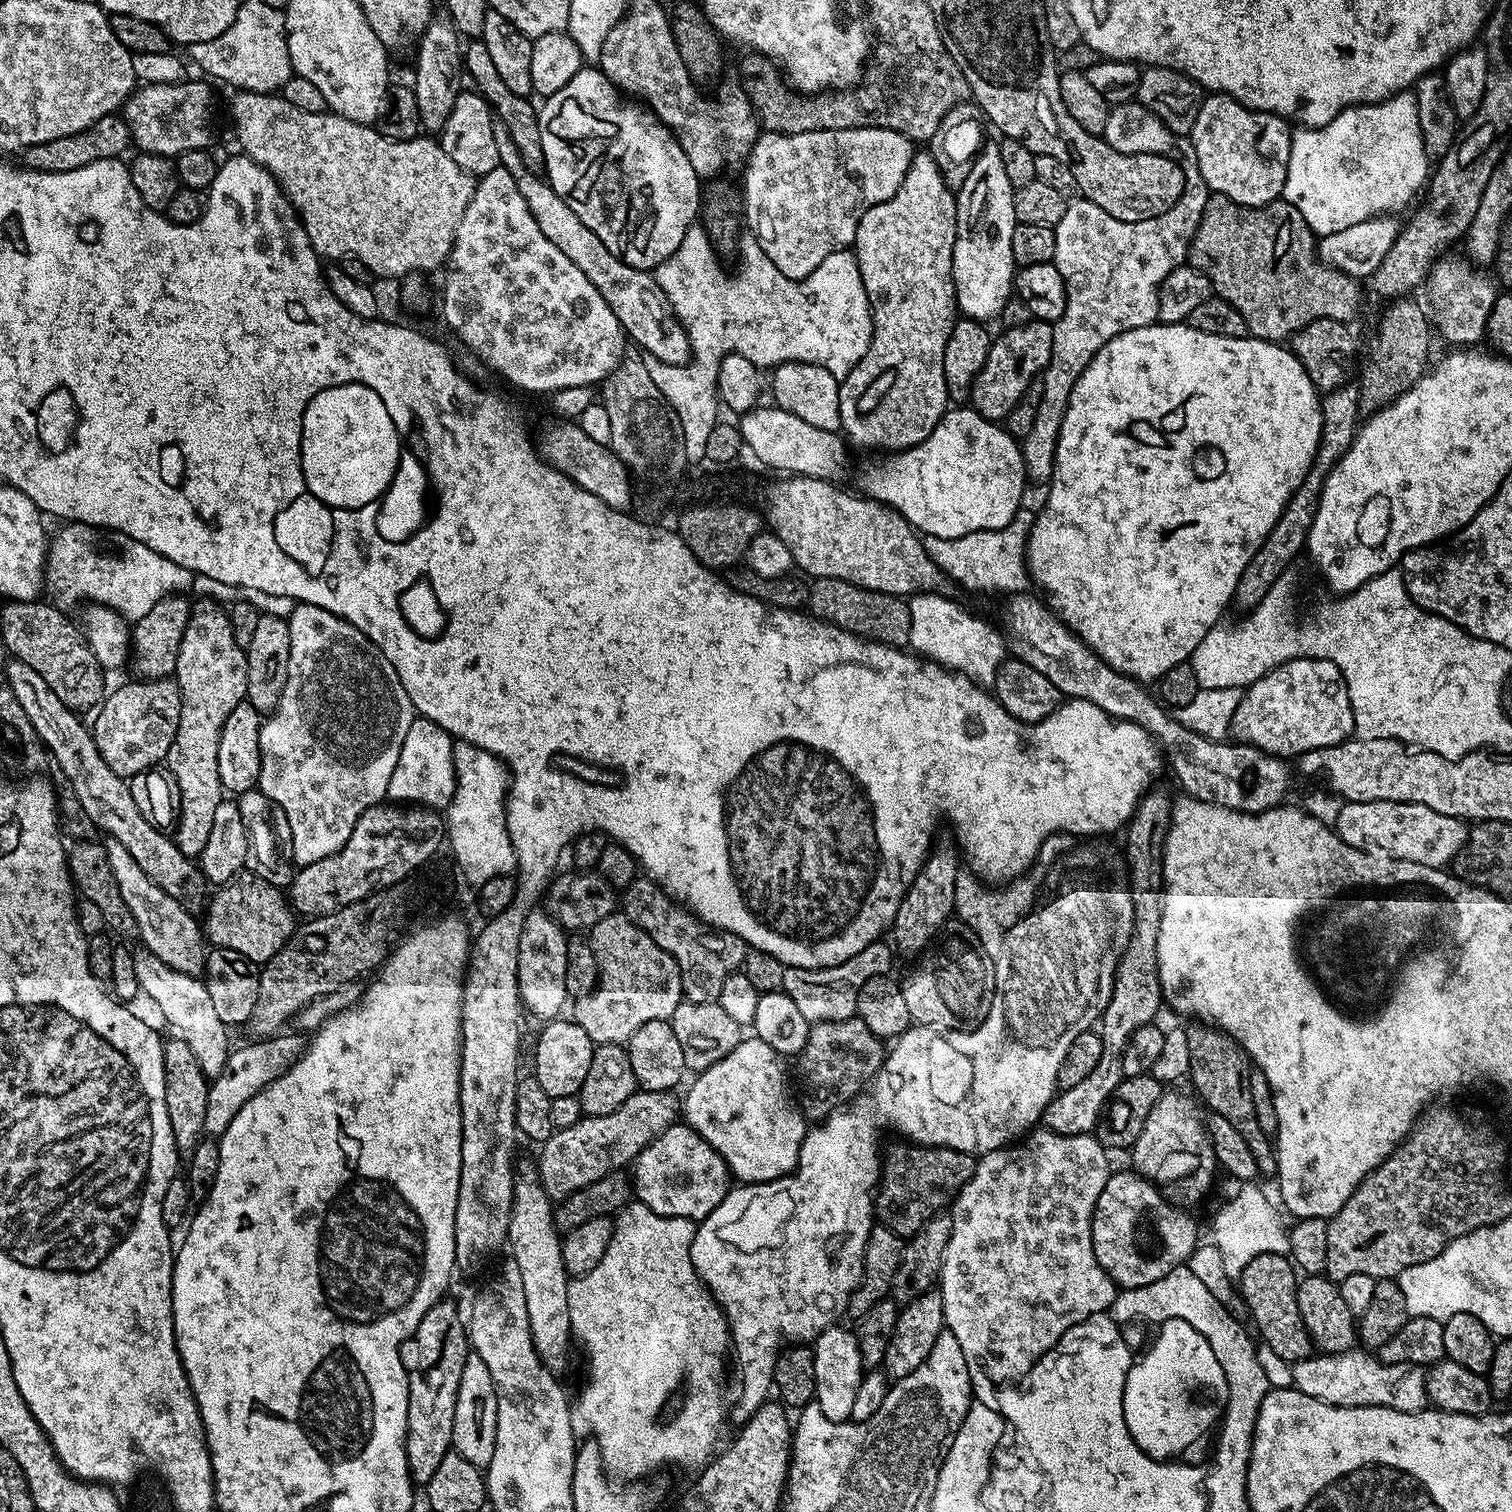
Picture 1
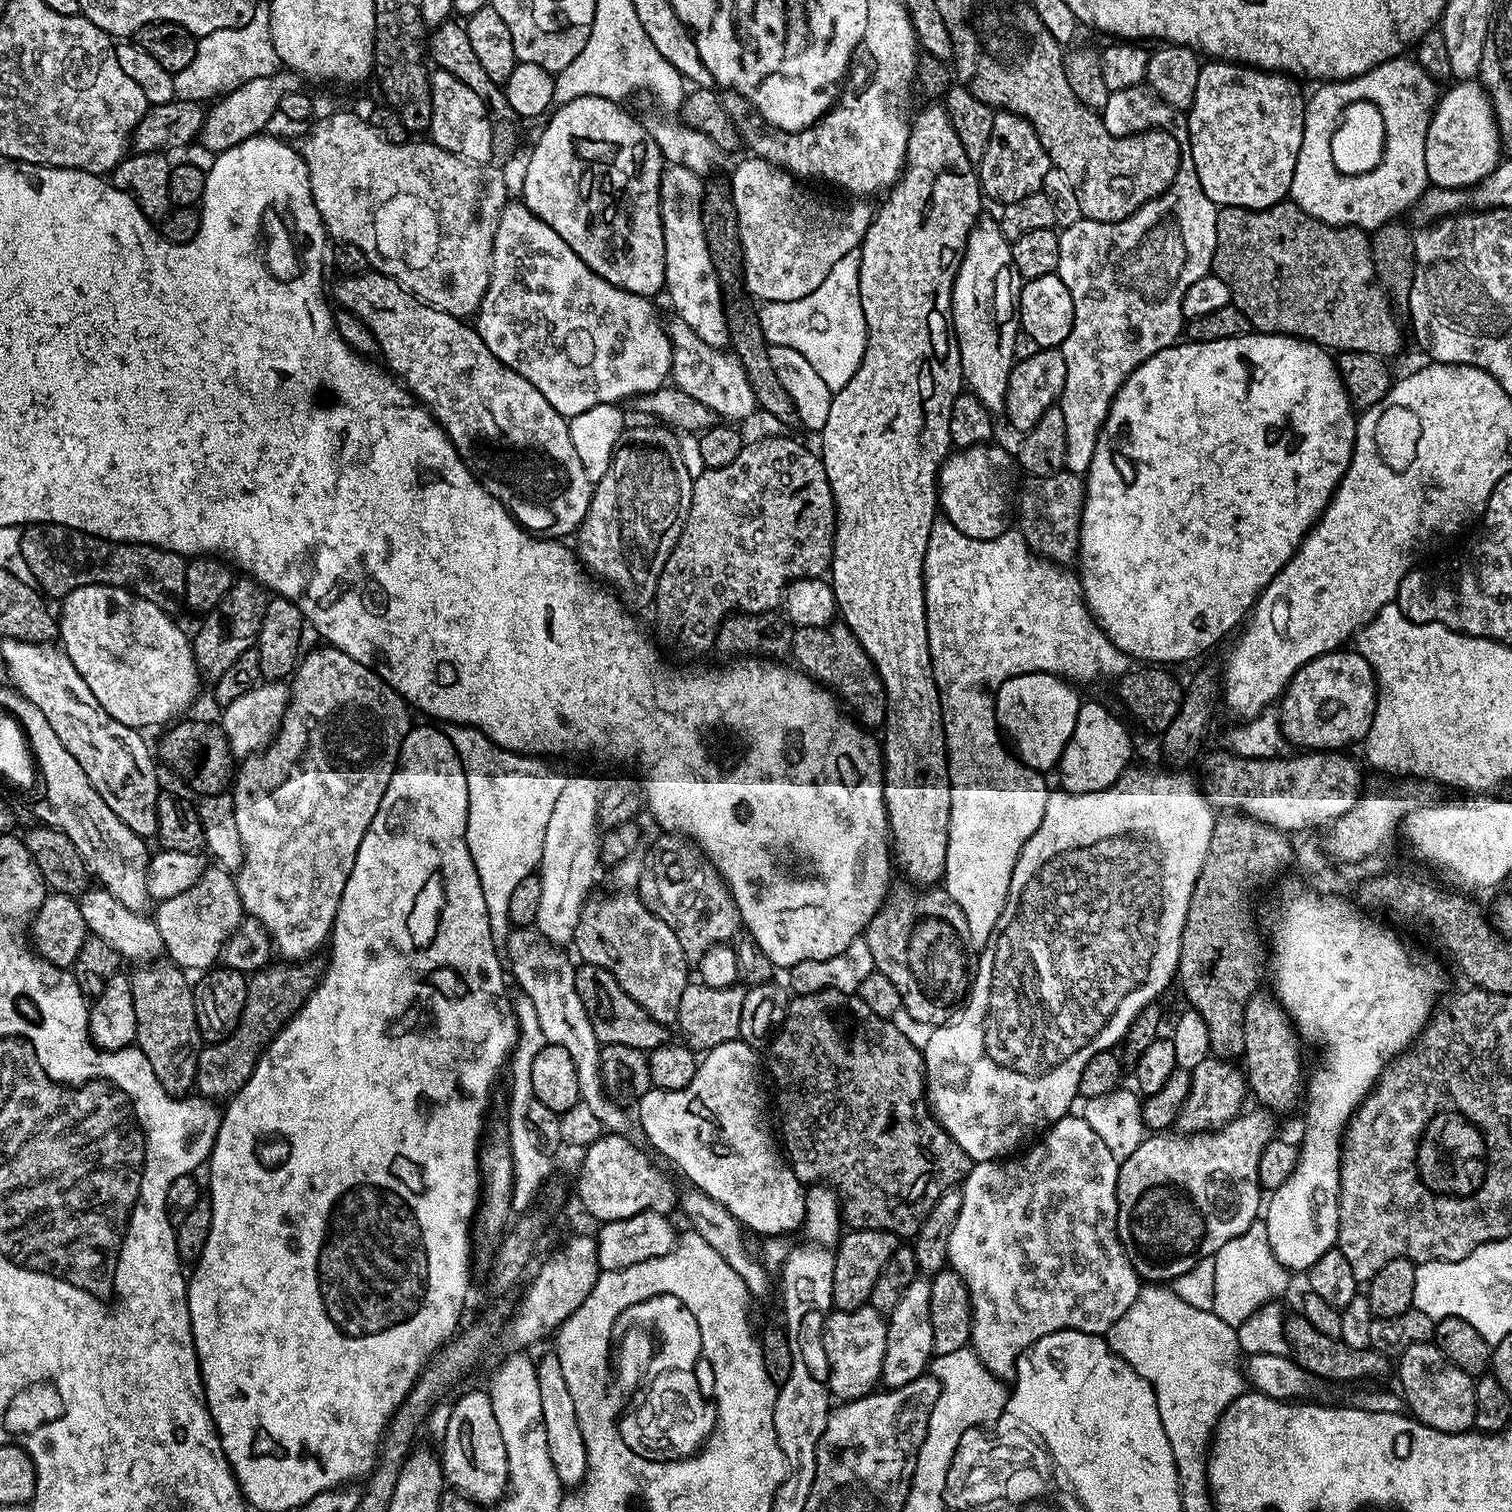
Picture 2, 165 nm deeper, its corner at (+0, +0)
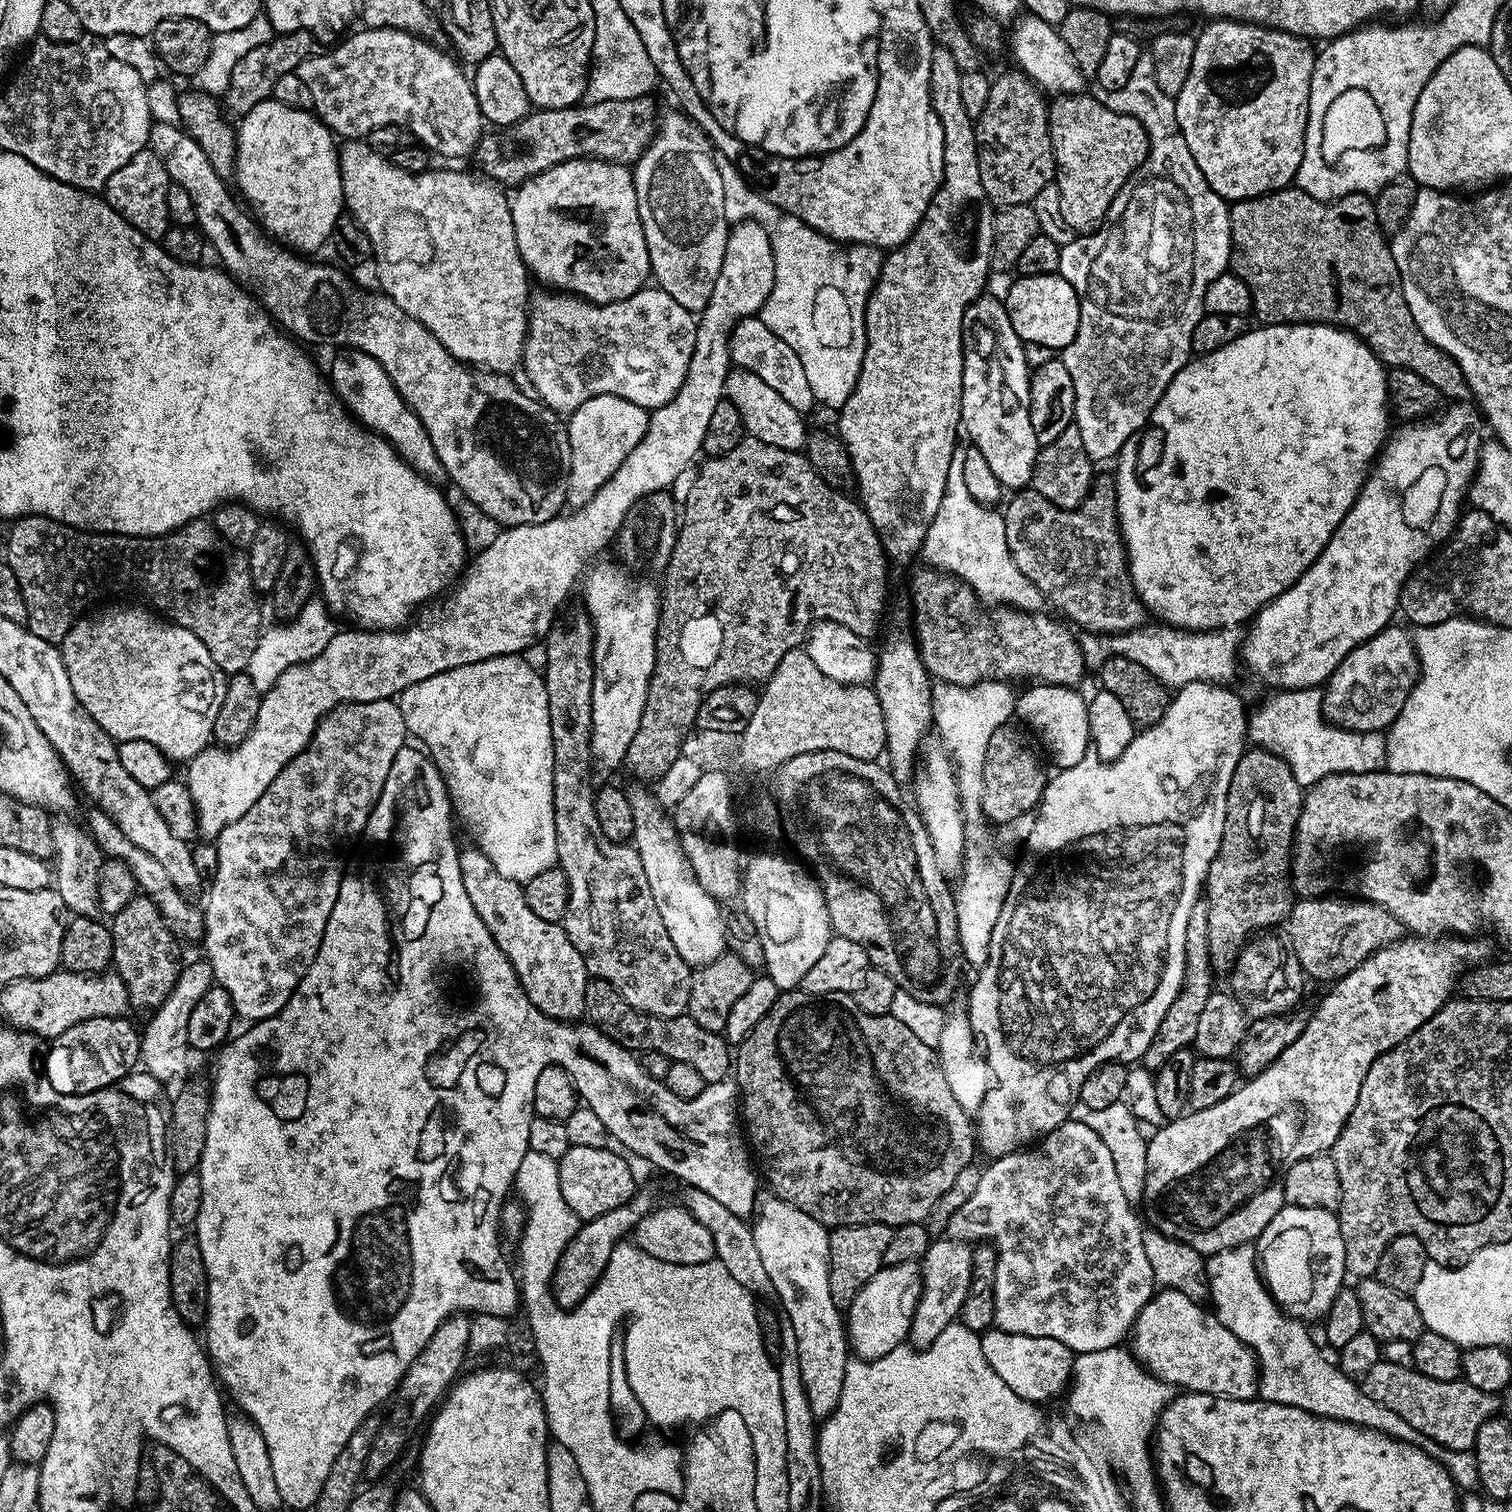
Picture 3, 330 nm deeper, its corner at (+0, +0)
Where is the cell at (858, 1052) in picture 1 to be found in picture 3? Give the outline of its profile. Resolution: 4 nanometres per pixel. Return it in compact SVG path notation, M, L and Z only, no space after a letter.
M803 990L781 991L770 1014L766 1014L766 1018L762 1018L762 1022L758 1022L758 1026L754 1026L754 1030L750 1030L748 1037L735 1049L734 1083L742 1105L742 1124L758 1157L763 1179L765 1176L772 1187L769 1189L790 1206L802 1210L802 1214L810 1214L814 1222L823 1224L829 1230L855 1224L889 1224L893 1230L900 1230L903 1224L927 1221L938 1198L950 1190L951 1184L958 1179L958 1173L967 1164L973 1163L975 1156L972 1155L978 1152L973 1117L954 1098L943 1074L937 1049L922 1042L914 1030L898 1018L868 1014L848 998L821 998Z

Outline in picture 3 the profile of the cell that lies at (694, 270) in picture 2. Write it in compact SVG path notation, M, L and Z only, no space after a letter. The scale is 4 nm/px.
M683 111L668 112L659 117L658 127L656 130L656 139L649 144L647 150L640 156L632 168L632 181L634 182L634 190L638 194L638 214L642 218L642 230L646 234L646 246L650 254L650 266L652 267L651 275L654 277L655 283L665 292L670 294L670 298L674 298L674 302L678 302L678 306L682 306L686 311L693 314L703 312L705 306L710 302L710 294L714 294L714 282L718 282L720 271L722 270L722 258L726 254L726 242L728 241L728 233L730 231L730 222L726 218L725 207L723 205L722 179L718 174L718 166L716 165L716 156L711 151L709 141L704 135L704 131L700 129L699 123L688 119Z

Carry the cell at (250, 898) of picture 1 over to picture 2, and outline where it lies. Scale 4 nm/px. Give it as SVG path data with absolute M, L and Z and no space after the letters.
M219 866L207 867L194 886L161 901L157 907L154 919L162 934L165 953L173 963L188 972L211 969L223 953L225 941L241 931L240 919L246 916L235 879Z

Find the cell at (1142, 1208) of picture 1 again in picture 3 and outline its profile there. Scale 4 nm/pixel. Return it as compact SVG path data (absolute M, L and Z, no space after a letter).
M1401 938L1396 943L1378 950L1370 958L1366 958L1366 962L1359 964L1353 972L1346 974L1329 987L1332 989L1321 998L1316 1013L1307 1017L1302 1034L1290 1046L1286 1046L1286 1050L1282 1050L1282 1054L1278 1054L1278 1058L1273 1064L1266 1066L1266 1070L1262 1070L1257 1076L1245 1079L1229 1096L1222 1098L1218 1106L1210 1106L1206 1110L1197 1112L1188 1110L1178 1119L1167 1121L1163 1125L1165 1128L1158 1129L1147 1141L1145 1190L1142 1201L1142 1212L1144 1208L1143 1215L1146 1220L1146 1215L1148 1215L1147 1223L1162 1234L1203 1254L1224 1252L1227 1248L1239 1248L1259 1241L1270 1218L1274 1218L1274 1214L1278 1214L1280 1209L1285 1207L1284 1173L1286 1169L1294 1166L1296 1160L1331 1153L1334 1142L1340 1137L1345 1122L1350 1118L1358 1102L1358 1092L1370 1066L1381 1054L1398 1047L1405 1038L1414 1034L1414 1030L1418 1030L1418 1026L1425 1024L1443 1004L1453 999L1455 992L1452 991L1455 988L1457 991L1458 977L1465 971L1464 960L1484 962L1489 959L1487 946L1476 939L1480 938Z

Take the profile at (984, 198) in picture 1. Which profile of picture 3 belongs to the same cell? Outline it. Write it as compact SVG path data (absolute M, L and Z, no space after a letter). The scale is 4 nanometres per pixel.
M982 294L972 303L966 310L964 315L964 369L962 370L962 402L960 403L960 423L962 425L963 435L968 435L970 444L977 447L986 458L987 465L993 471L994 477L1003 485L1005 489L1023 490L1032 483L1032 471L1034 470L1034 462L1036 461L1036 454L1040 451L1041 445L1034 438L1034 426L1030 426L1030 364L1028 368L1028 360L1024 357L1026 351L1025 345L1018 338L1018 334L1014 330L1014 326L1010 326L1010 318L1008 311L1004 305L1003 299L998 295L988 296L989 294Z

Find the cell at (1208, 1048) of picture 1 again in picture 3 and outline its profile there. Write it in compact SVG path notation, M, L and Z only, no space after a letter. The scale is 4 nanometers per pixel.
M1249 747L1234 766L1222 842L1202 885L1202 898L1210 910L1210 962L1217 973L1231 973L1240 949L1253 934L1287 921L1294 903L1292 844L1304 794L1288 763L1265 748Z

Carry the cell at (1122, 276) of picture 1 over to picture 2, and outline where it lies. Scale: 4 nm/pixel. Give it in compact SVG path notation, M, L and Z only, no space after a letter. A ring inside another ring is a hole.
M1141 86L1109 92L1102 115L1106 130L1117 134L1135 133L1136 120L1145 120L1145 125L1171 132L1180 147L1180 169L1165 191L1168 198L1153 196L1125 220L1107 224L1082 218L1060 232L1060 257L1055 275L1066 282L1066 290L1070 290L1070 298L1074 298L1074 322L1066 342L1059 347L1066 358L1066 386L1058 407L1066 422L1064 467L1081 474L1087 473L1112 399L1128 375L1142 366L1146 358L1181 339L1186 321L1184 316L1178 316L1180 286L1176 286L1176 274L1180 276L1180 266L1212 266L1218 211L1217 205L1206 198L1202 182L1198 182L1190 150L1188 121L1177 109L1160 99L1151 88ZM1168 200L1176 202L1190 244L1182 244L1172 218L1164 216L1158 220L1158 216L1168 210Z

